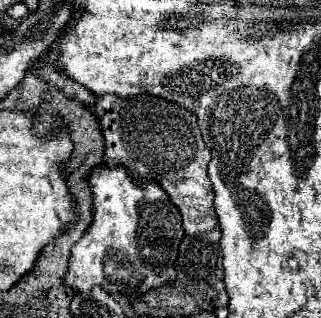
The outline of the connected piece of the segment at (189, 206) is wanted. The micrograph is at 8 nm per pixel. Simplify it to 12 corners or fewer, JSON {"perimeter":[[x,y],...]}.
{"perimeter":[[40,78],[100,118],[104,162],[162,186],[186,234],[218,226],[196,118],[148,94],[96,98]]}

